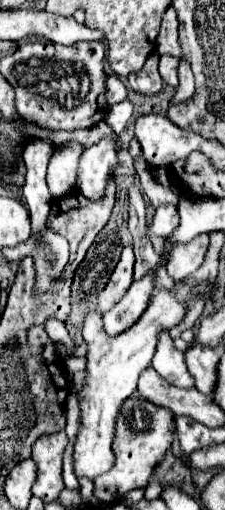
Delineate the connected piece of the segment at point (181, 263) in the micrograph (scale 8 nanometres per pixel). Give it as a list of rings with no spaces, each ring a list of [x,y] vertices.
[[[202,233],[190,243],[176,243],[166,253],[166,271],[168,275],[178,281],[188,275],[192,275],[204,261],[206,249],[208,249],[208,235]]]

